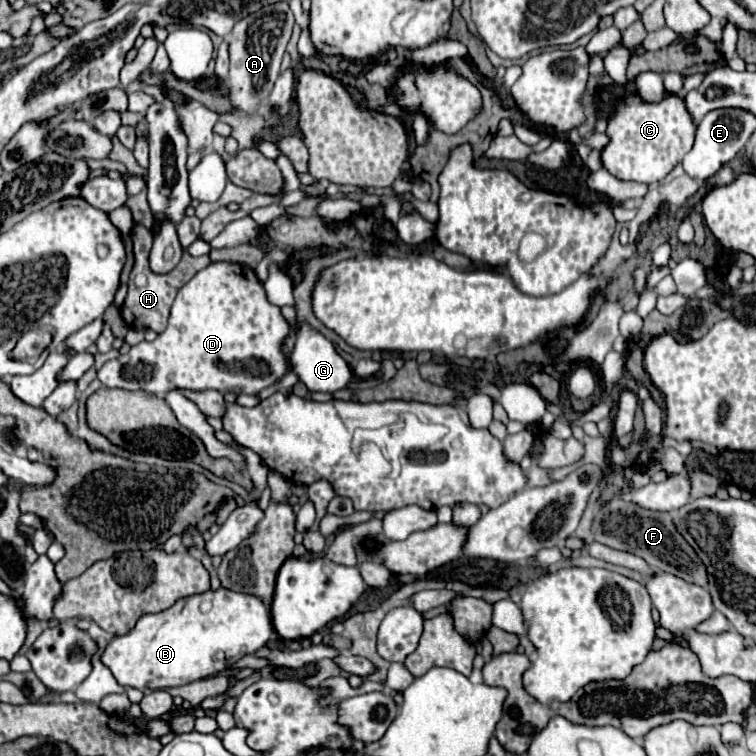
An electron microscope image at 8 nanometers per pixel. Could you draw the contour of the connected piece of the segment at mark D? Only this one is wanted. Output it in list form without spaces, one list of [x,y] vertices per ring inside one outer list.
[[[210,263],[198,271],[176,295],[168,325],[154,341],[142,341],[130,349],[130,353],[120,355],[104,363],[98,371],[98,379],[106,387],[118,387],[128,391],[146,391],[156,397],[164,397],[174,389],[206,391],[216,389],[220,393],[236,395],[258,395],[262,389],[274,385],[288,373],[290,359],[286,357],[284,341],[290,335],[290,325],[280,313],[280,307],[266,299],[264,287],[254,273],[254,269],[238,263]]]

